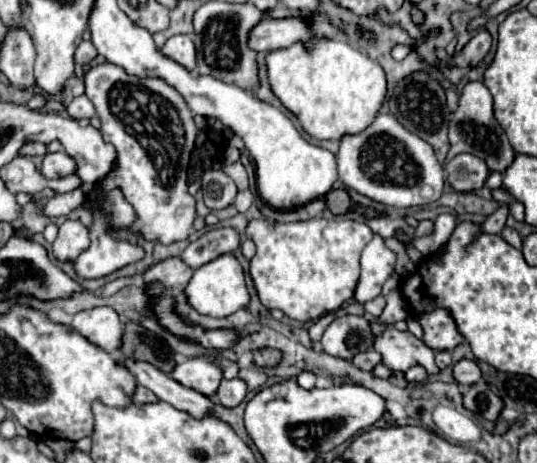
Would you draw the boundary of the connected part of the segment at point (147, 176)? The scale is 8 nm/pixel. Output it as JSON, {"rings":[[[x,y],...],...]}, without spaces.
{"rings":[[[107,61],[85,69],[81,81],[101,119],[103,141],[117,149],[113,169],[97,181],[95,209],[107,211],[107,193],[121,189],[137,215],[129,231],[161,245],[187,239],[195,219],[195,197],[187,191],[187,165],[197,127],[185,99],[161,77],[135,77]]]}

